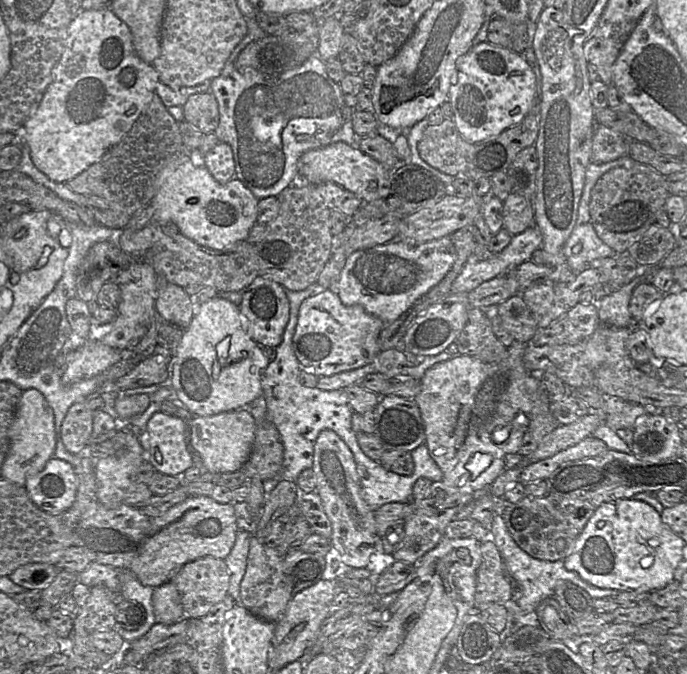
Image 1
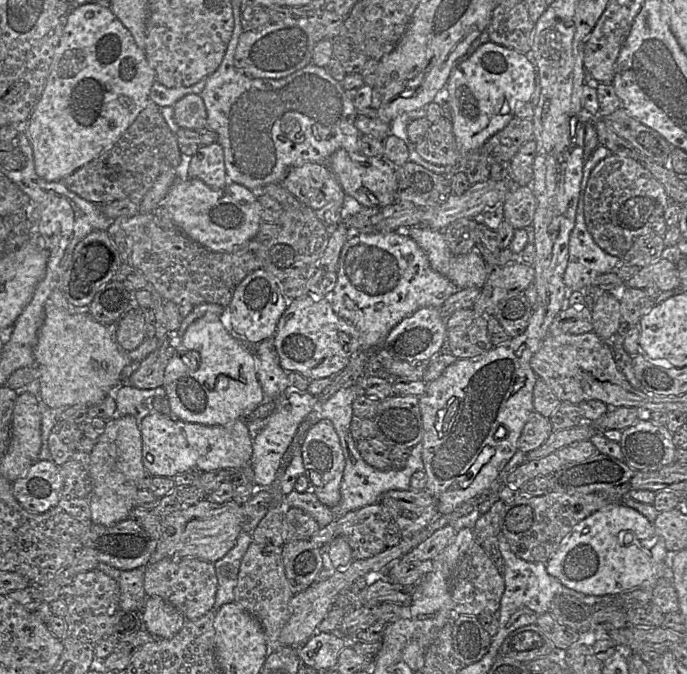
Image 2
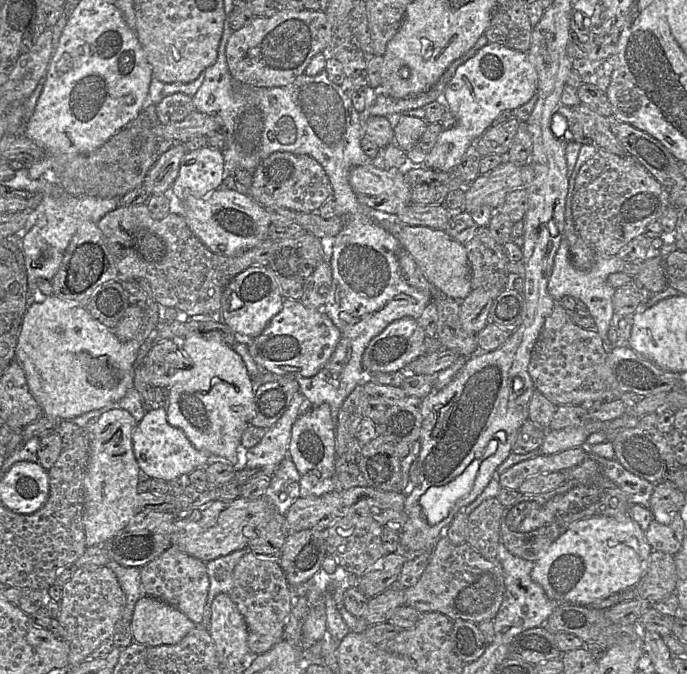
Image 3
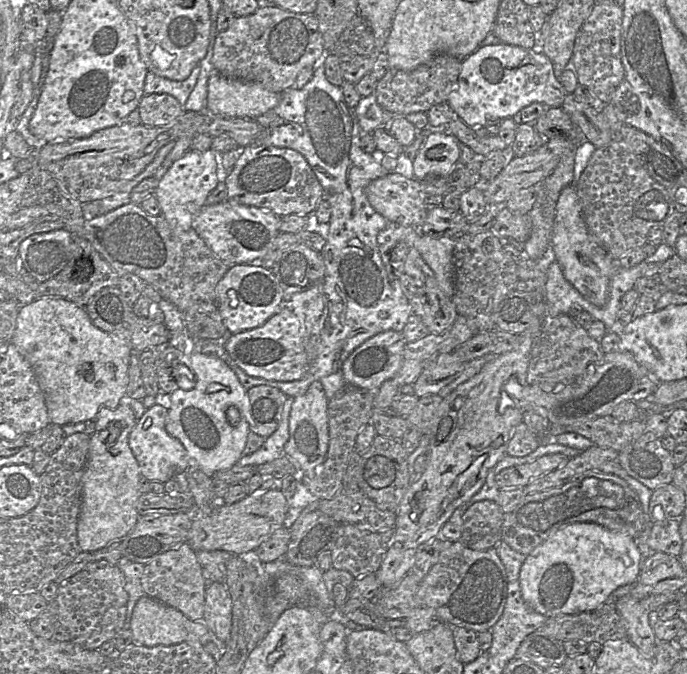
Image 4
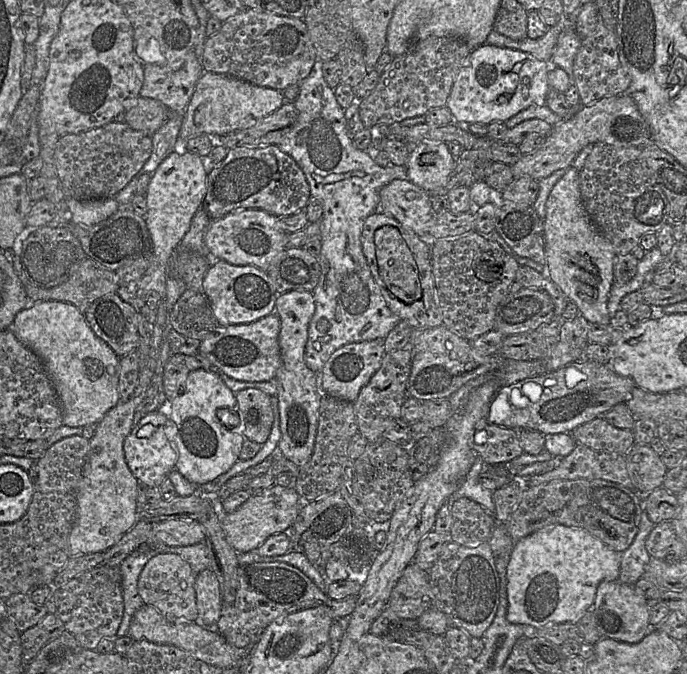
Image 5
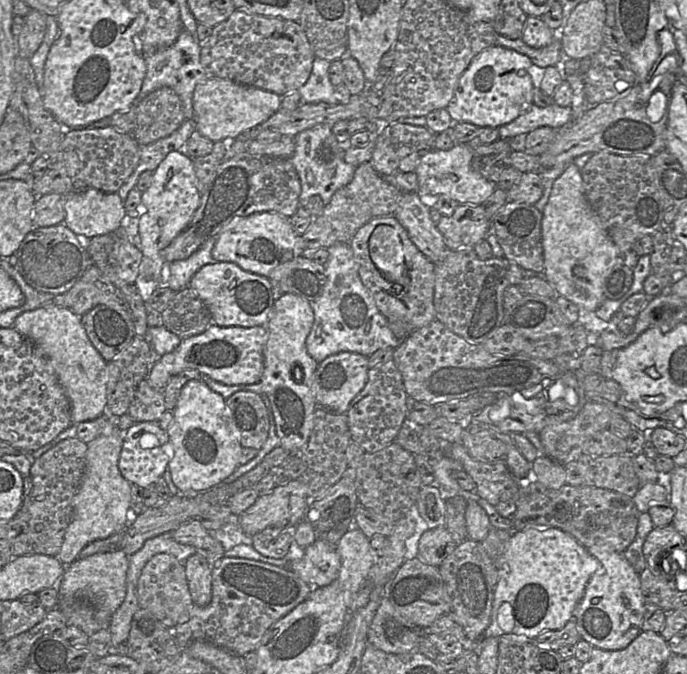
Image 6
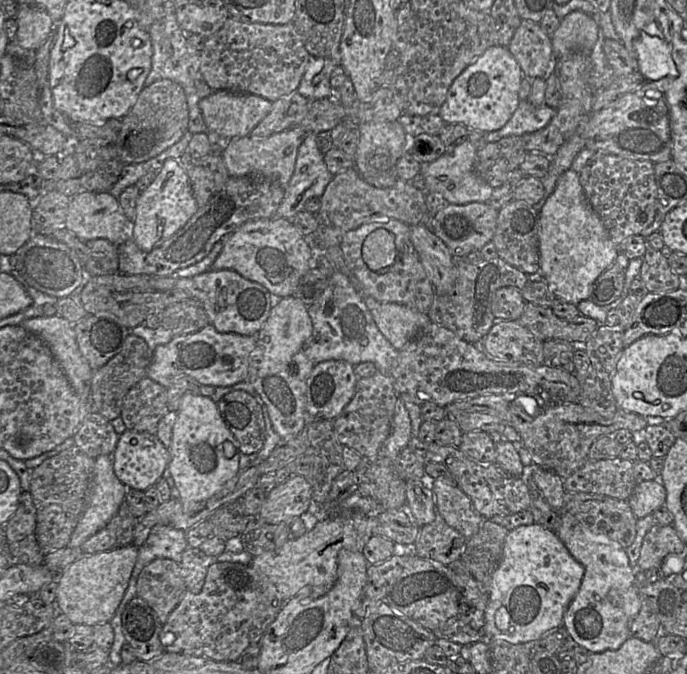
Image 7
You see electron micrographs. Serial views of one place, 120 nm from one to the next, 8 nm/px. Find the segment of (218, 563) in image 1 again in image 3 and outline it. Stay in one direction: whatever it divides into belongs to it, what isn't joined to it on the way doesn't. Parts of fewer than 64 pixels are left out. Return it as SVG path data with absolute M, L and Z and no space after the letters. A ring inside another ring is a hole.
M171 546L141 568L141 584L145 595L173 605L195 624L202 623L210 587L206 562L184 553L176 546Z

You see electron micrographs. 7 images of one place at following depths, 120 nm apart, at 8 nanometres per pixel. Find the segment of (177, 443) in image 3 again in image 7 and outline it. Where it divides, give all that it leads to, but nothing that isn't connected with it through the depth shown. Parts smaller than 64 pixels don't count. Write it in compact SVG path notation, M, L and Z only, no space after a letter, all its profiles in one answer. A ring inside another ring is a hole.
M126 429L119 435L112 460L115 475L127 488L145 491L163 476L169 450L156 434ZM144 440L150 440L152 445L144 446Z

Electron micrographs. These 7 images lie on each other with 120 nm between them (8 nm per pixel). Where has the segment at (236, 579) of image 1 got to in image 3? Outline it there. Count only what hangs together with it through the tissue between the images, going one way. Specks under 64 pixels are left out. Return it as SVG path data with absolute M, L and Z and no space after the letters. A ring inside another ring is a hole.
M248 548L236 550L206 562L210 587L201 625L209 632L212 602L218 594L230 593L233 586L235 567L248 551Z

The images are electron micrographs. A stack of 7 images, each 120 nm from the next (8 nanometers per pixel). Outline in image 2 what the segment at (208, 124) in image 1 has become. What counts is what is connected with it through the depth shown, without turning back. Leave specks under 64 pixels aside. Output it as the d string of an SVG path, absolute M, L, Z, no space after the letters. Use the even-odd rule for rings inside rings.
M187 94L173 106L174 119L179 128L201 132L207 128L207 112L199 94Z

